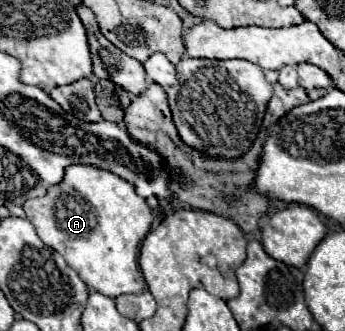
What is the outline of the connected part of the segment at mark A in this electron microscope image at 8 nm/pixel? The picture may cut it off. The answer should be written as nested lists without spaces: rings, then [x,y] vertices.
[[[69,165],[61,183],[49,187],[45,197],[23,203],[37,235],[79,273],[91,291],[107,297],[143,293],[145,279],[137,265],[139,245],[151,229],[151,209],[133,189],[133,183],[95,165]]]

